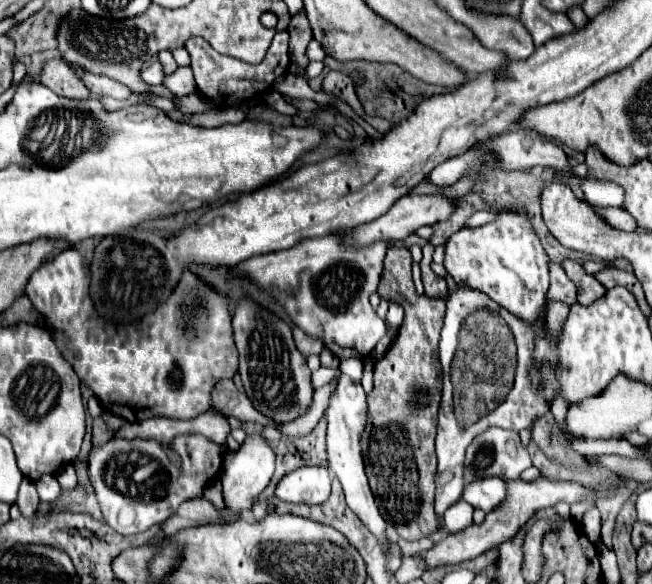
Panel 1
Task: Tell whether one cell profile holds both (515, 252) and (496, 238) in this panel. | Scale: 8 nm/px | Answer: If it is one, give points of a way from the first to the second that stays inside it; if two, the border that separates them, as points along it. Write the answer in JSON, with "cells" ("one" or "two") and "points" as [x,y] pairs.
{"cells":"one","points":[[504,247]]}

